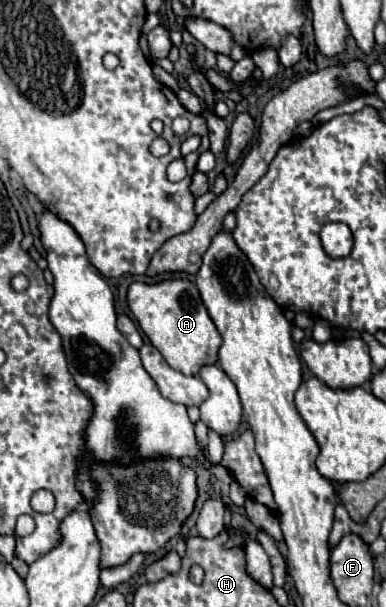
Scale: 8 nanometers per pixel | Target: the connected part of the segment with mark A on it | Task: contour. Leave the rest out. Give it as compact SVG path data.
M169 279L155 285L133 283L127 293L127 303L151 345L159 349L173 369L181 371L183 375L199 375L201 367L217 363L217 351L223 339L213 325L197 287L191 281Z

